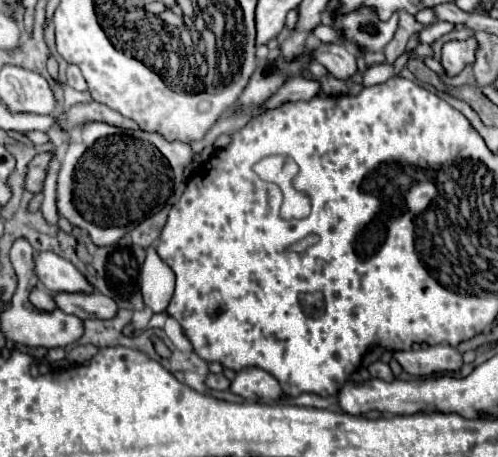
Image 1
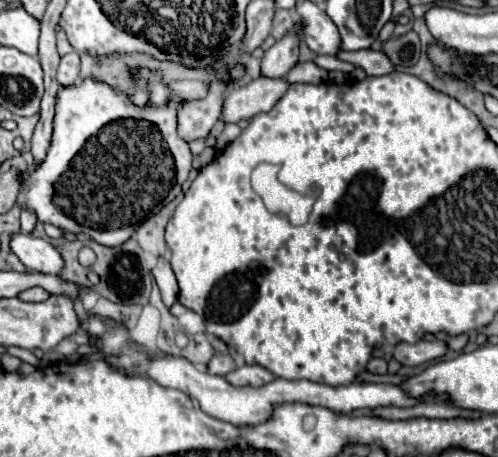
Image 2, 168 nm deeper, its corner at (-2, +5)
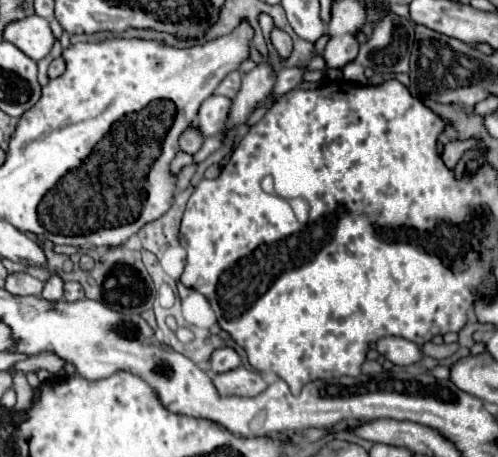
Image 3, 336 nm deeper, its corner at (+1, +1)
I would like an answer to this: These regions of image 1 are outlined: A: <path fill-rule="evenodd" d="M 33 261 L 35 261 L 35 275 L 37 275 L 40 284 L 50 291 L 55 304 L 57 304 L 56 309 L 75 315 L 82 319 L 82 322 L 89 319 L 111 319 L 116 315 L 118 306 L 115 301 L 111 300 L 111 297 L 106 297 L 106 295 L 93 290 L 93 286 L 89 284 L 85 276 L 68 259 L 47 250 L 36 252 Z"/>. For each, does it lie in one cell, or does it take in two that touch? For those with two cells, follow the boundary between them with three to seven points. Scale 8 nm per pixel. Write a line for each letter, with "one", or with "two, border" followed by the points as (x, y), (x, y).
A: two, border (94, 290), (89, 292), (56, 291), (51, 293)

